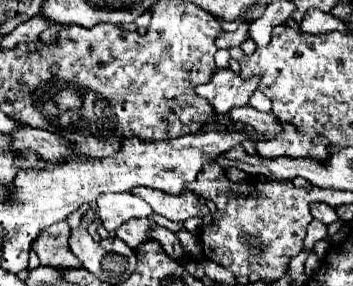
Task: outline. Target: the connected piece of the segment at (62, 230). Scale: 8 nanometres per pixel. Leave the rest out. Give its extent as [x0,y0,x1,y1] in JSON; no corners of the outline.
[33,222,79,268]

